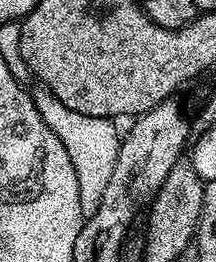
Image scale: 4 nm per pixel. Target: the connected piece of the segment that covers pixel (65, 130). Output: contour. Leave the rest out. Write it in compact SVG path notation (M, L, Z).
M45 88L33 91L32 97L36 108L42 113L44 124L56 132L60 144L68 152L68 160L72 160L72 168L76 168L76 180L80 184L80 208L83 215L89 216L100 208L100 199L104 197L104 188L108 188L108 180L112 180L112 172L116 168L120 133L113 121L108 118L84 116L80 112L72 112L72 108L64 108L56 96Z

